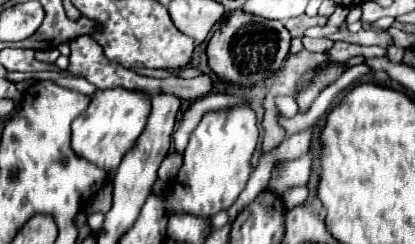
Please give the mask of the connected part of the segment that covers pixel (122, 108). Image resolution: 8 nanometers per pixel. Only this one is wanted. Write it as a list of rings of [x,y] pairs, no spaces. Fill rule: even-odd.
[[[104,89],[92,95],[88,109],[72,123],[72,149],[104,171],[114,171],[124,153],[132,149],[144,131],[150,113],[150,95],[130,89]]]

